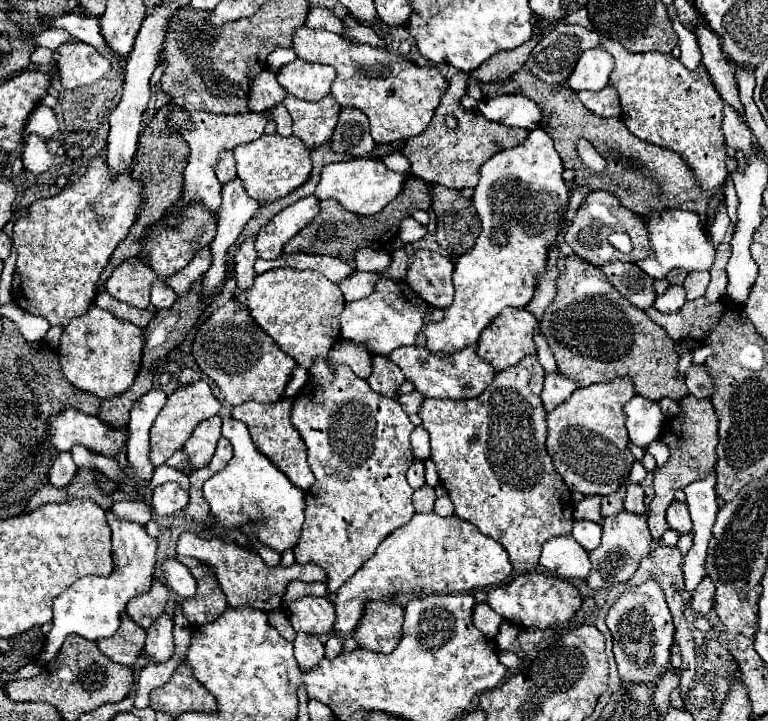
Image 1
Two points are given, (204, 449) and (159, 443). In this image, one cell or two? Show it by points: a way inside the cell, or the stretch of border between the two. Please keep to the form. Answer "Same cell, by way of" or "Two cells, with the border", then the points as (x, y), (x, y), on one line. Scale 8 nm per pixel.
Two cells, with the border (183, 450), (184, 443), (190, 438), (192, 431), (194, 431), (198, 424), (217, 415)

